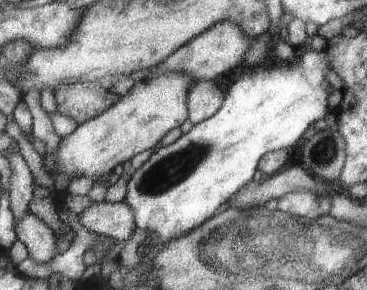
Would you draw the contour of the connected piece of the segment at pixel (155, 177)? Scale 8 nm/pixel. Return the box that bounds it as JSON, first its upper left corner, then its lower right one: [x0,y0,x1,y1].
[122,46,333,250]

